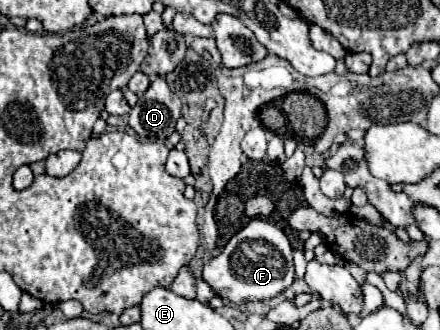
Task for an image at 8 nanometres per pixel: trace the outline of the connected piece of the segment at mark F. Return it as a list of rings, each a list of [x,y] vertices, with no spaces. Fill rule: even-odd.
[[[257,217],[237,231],[217,257],[203,265],[203,279],[219,297],[225,297],[235,305],[247,301],[269,301],[283,293],[295,279],[289,239],[273,223]]]

